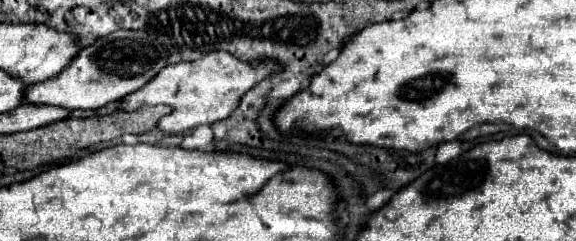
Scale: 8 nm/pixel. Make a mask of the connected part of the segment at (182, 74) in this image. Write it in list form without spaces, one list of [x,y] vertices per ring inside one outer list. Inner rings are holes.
[[[214,51],[212,55],[206,55],[198,61],[164,67],[142,89],[120,99],[118,111],[136,111],[144,105],[164,103],[172,107],[172,111],[164,115],[156,127],[166,135],[184,133],[184,131],[190,131],[192,127],[198,127],[204,123],[212,125],[220,119],[226,119],[230,111],[236,109],[240,97],[274,71],[280,71],[280,65],[276,61],[262,59],[260,63],[240,63],[238,59],[232,59],[232,55],[226,55],[224,51]]]

